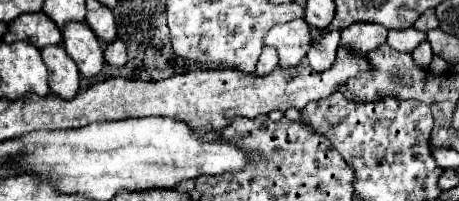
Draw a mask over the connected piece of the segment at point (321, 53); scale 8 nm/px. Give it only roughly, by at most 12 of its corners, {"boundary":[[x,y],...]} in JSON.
{"boundary":[[340,32],[314,38],[306,58],[316,72],[328,70]]}

